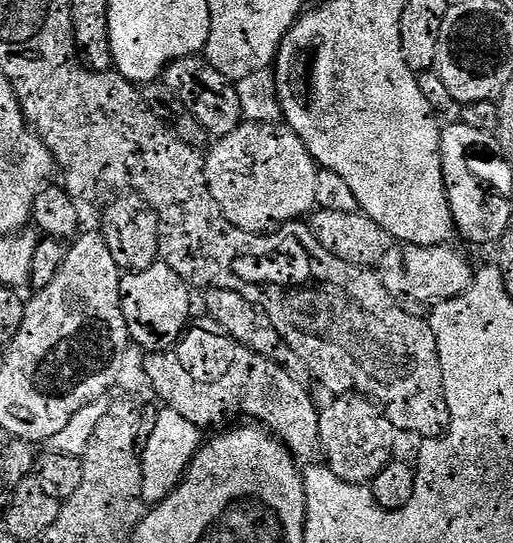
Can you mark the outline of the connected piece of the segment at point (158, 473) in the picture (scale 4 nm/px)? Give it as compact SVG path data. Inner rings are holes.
M172 407L160 411L149 437L144 440L140 459L141 465L141 493L144 504L154 505L162 499L183 480L183 474L191 466L196 453L203 444L202 430L184 412Z

